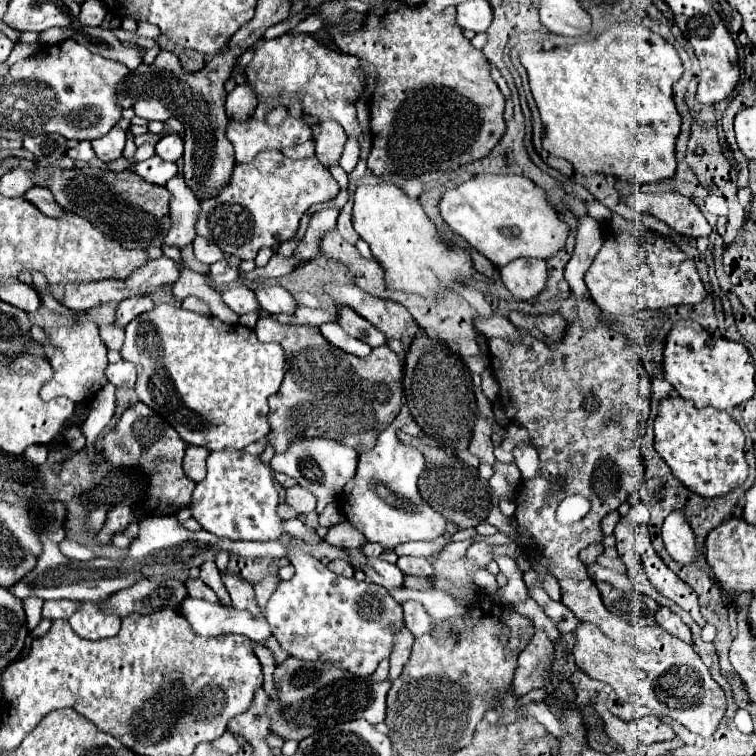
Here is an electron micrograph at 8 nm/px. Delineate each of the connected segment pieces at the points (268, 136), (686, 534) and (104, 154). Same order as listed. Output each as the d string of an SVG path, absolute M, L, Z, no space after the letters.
M287 113L281 125L271 127L267 119L249 119L243 123L229 121L227 139L235 147L237 163L251 163L259 151L283 149L289 145L305 143L313 137L311 127L297 115Z
M673 511L663 527L661 527L661 537L663 543L669 551L669 555L681 563L681 565L689 565L695 559L695 539L693 539L693 531L689 527L689 523L685 521L683 513Z
M115 125L105 137L91 141L91 145L93 145L95 155L97 155L103 163L109 163L109 161L121 157L123 147L125 147L125 139L127 139L127 137L125 137L125 131Z

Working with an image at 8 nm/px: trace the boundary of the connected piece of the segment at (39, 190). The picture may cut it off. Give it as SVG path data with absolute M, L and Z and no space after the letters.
M33 187L33 189L29 189L25 193L25 199L31 201L47 217L59 217L63 213L63 209L61 209L61 205L57 205L53 193L49 193L49 189L45 189L45 187Z

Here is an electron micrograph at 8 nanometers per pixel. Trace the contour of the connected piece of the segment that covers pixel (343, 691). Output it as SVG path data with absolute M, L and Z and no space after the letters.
M289 657L275 669L275 685L281 699L269 701L271 731L283 739L301 741L325 727L335 727L353 719L367 719L373 725L383 723L385 695L391 687L391 681L355 681L355 675L335 665Z

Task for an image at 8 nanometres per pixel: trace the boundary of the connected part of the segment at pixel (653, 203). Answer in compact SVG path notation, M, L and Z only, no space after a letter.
M637 193L629 197L629 205L655 215L683 237L709 237L711 225L699 207L681 193Z

